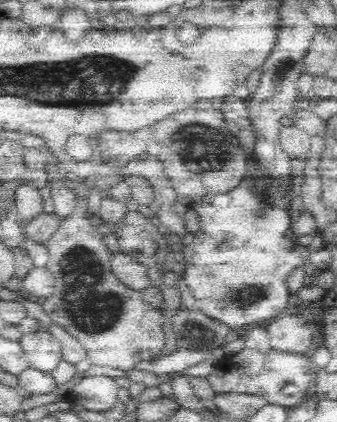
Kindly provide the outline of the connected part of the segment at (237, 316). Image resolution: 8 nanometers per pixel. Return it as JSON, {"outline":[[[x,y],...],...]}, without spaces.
{"outline":[[[243,181],[232,192],[206,196],[202,202],[190,206],[198,215],[199,228],[193,232],[192,244],[184,246],[178,256],[185,264],[184,276],[176,286],[181,292],[182,309],[202,309],[231,330],[241,332],[246,324],[268,323],[272,316],[278,316],[286,308],[289,297],[285,289],[286,279],[298,266],[306,265],[311,254],[307,246],[291,242],[289,231],[294,214],[281,208],[271,208],[269,202],[268,195],[254,198]]]}

